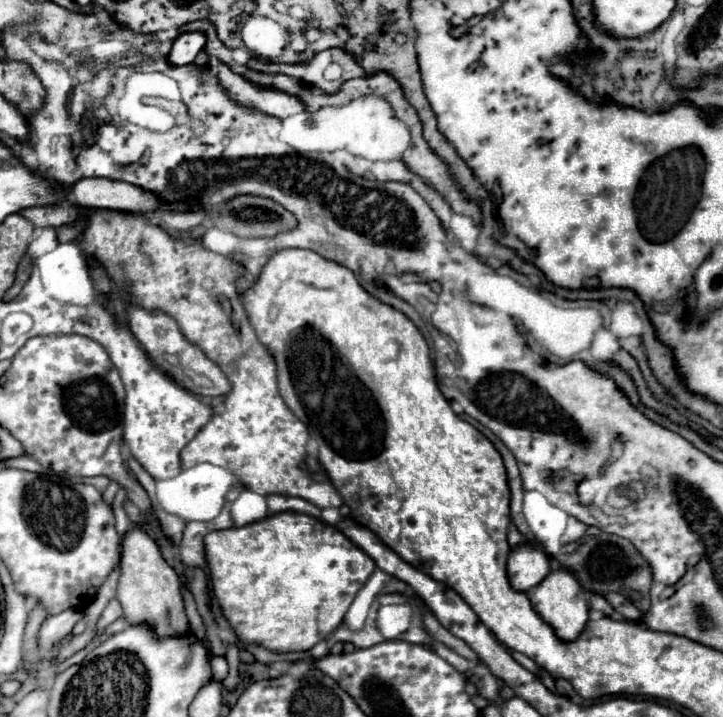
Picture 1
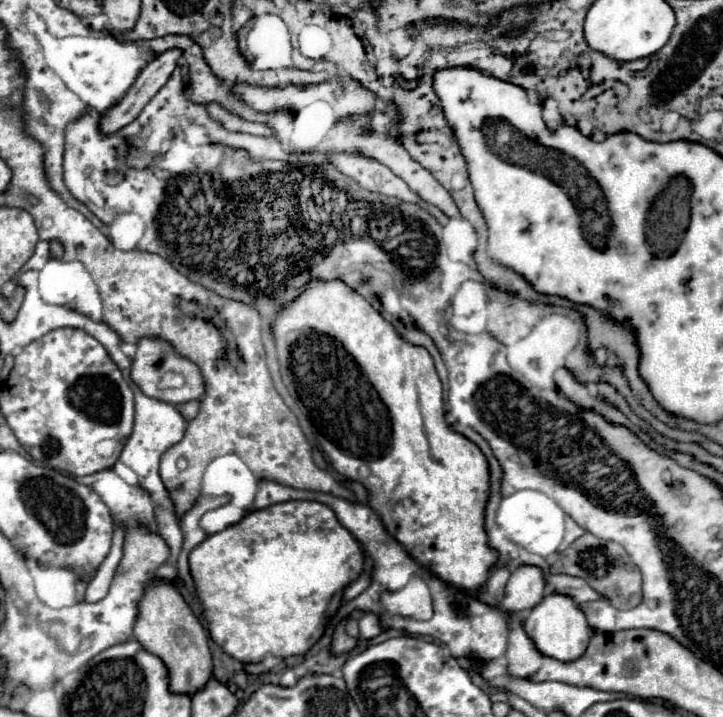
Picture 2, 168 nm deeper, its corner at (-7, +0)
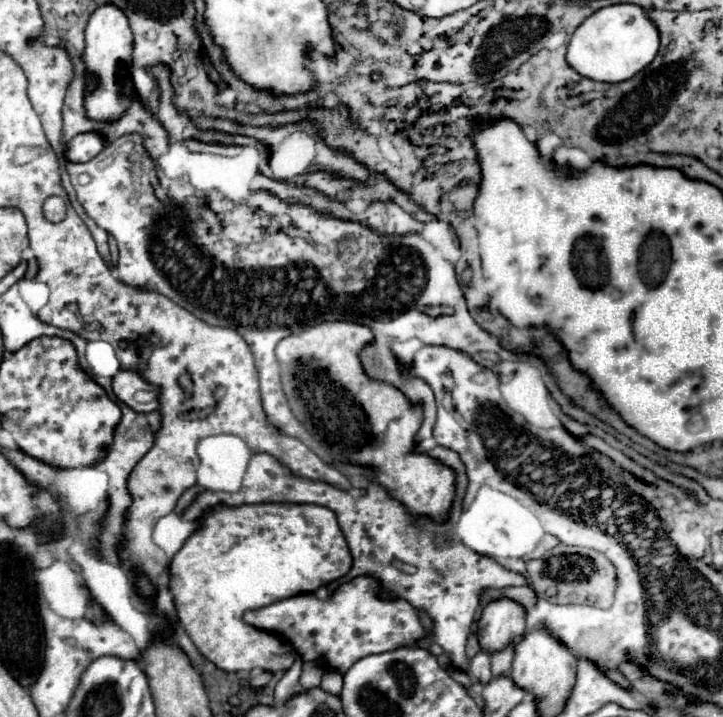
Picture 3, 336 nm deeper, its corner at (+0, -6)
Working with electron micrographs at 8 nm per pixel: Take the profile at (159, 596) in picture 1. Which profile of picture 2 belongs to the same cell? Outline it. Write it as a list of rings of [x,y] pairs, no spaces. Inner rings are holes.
[[[158,579],[158,583],[146,585],[134,623],[134,639],[140,641],[146,651],[158,655],[166,663],[170,671],[170,689],[174,693],[192,695],[204,687],[212,675],[212,657],[206,631],[172,581]]]

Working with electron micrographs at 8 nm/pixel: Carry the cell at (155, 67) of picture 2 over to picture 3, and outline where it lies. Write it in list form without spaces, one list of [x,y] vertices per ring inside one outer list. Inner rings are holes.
[[[81,133],[65,145],[65,159],[71,163],[85,163],[103,149],[103,139],[97,133]]]

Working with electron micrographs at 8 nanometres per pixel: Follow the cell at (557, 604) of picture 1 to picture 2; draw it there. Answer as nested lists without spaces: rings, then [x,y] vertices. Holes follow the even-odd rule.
[[[550,593],[548,597],[544,597],[534,609],[530,609],[524,625],[526,625],[526,633],[536,643],[536,649],[560,661],[578,659],[586,651],[588,641],[592,637],[592,629],[584,619],[584,611],[570,595],[564,595],[564,593]]]

